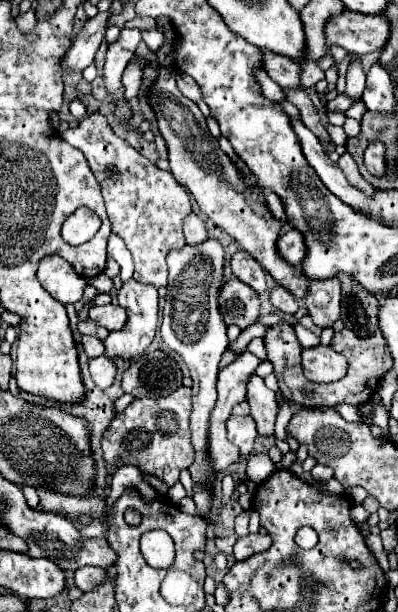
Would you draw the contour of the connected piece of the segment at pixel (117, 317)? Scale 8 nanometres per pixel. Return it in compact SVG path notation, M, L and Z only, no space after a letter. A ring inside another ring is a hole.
M115 304L93 306L89 310L89 318L95 320L97 324L101 324L107 330L119 330L127 320L127 312L123 312L123 308L115 306Z

